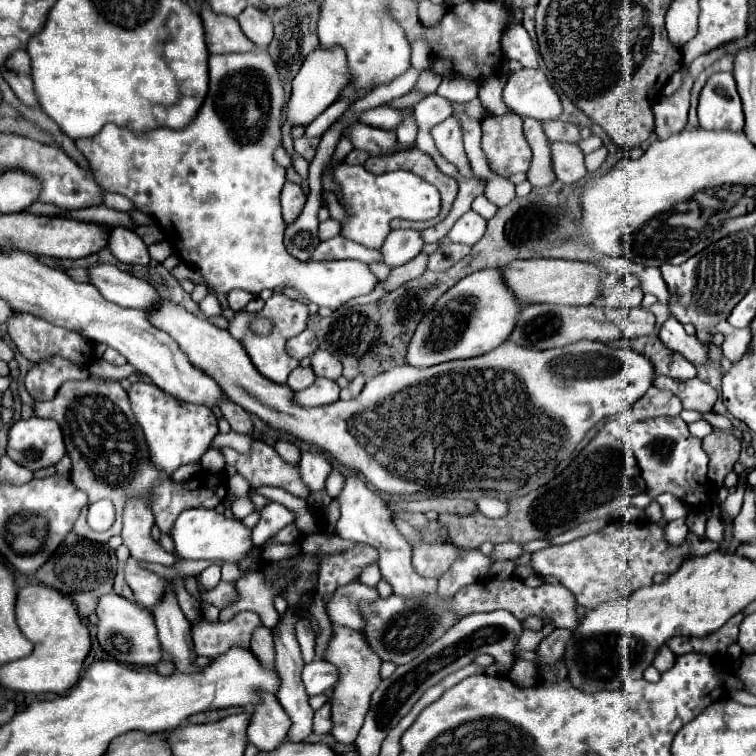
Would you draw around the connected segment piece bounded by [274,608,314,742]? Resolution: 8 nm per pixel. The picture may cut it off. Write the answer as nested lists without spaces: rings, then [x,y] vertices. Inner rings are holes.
[[[288,608],[288,612],[282,618],[284,618],[284,626],[280,626],[280,634],[274,636],[276,672],[278,672],[278,678],[280,678],[280,686],[278,686],[276,698],[282,704],[282,708],[286,710],[290,722],[292,722],[292,726],[288,730],[288,740],[290,742],[304,742],[312,734],[312,714],[314,714],[314,710],[308,706],[308,694],[306,694],[304,684],[300,680],[300,670],[302,670],[304,662],[302,662],[300,646],[298,646],[296,636],[294,636],[294,624],[298,620],[298,612],[294,608]]]

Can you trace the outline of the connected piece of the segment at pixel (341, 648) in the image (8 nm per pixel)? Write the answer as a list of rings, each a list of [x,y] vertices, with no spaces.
[[[332,626],[332,636],[330,636],[330,642],[324,652],[324,658],[340,668],[340,680],[332,694],[332,722],[334,722],[332,736],[340,744],[354,744],[354,740],[362,728],[364,716],[370,708],[370,698],[372,698],[374,690],[378,688],[378,684],[382,682],[380,656],[370,648],[370,644],[366,640],[358,640],[358,635],[363,635],[363,633],[352,630],[348,626]]]

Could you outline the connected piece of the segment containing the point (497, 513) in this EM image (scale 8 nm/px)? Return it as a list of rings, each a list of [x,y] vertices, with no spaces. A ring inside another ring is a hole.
[[[480,498],[476,500],[478,510],[488,518],[502,518],[508,514],[508,504],[498,498]]]

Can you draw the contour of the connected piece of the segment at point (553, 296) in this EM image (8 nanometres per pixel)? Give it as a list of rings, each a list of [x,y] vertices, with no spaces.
[[[532,258],[514,260],[502,268],[504,282],[516,300],[526,304],[560,304],[584,306],[600,296],[600,268],[588,262],[574,262],[561,258]]]

